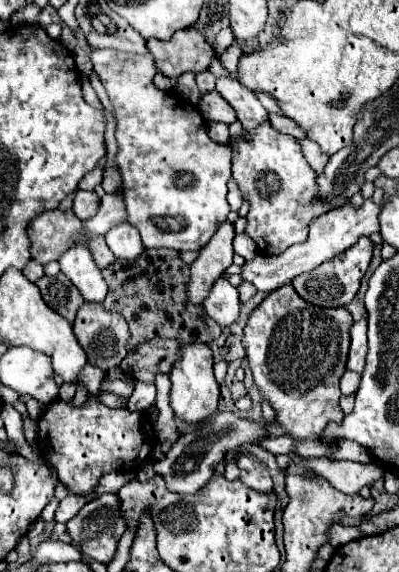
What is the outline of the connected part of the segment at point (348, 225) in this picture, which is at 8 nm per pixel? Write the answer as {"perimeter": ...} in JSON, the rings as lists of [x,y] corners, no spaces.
{"perimeter":[[[372,199],[370,201],[364,201],[364,205],[356,211],[352,205],[346,205],[342,209],[336,209],[336,211],[328,211],[320,217],[316,217],[312,223],[310,223],[310,237],[306,243],[300,243],[300,245],[292,245],[290,249],[286,249],[284,253],[280,255],[274,255],[274,257],[266,257],[266,255],[256,255],[254,261],[250,263],[244,263],[244,271],[242,271],[242,277],[252,283],[258,291],[274,291],[282,285],[288,285],[294,277],[302,275],[302,273],[308,273],[312,269],[316,269],[318,265],[322,265],[324,261],[336,257],[338,253],[346,251],[350,245],[354,245],[358,241],[358,237],[362,235],[370,235],[374,231],[378,231],[378,213],[380,213],[382,205],[376,205]]]}

